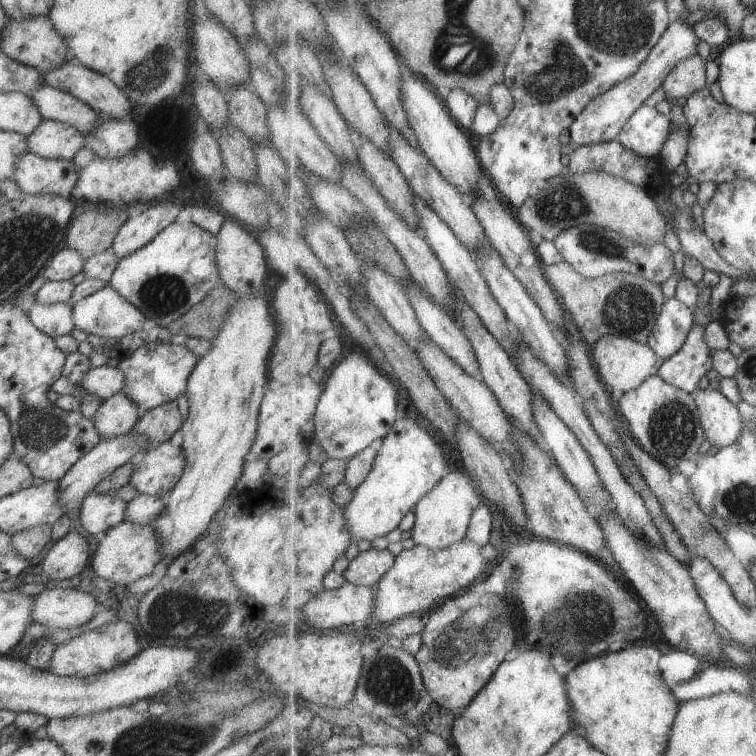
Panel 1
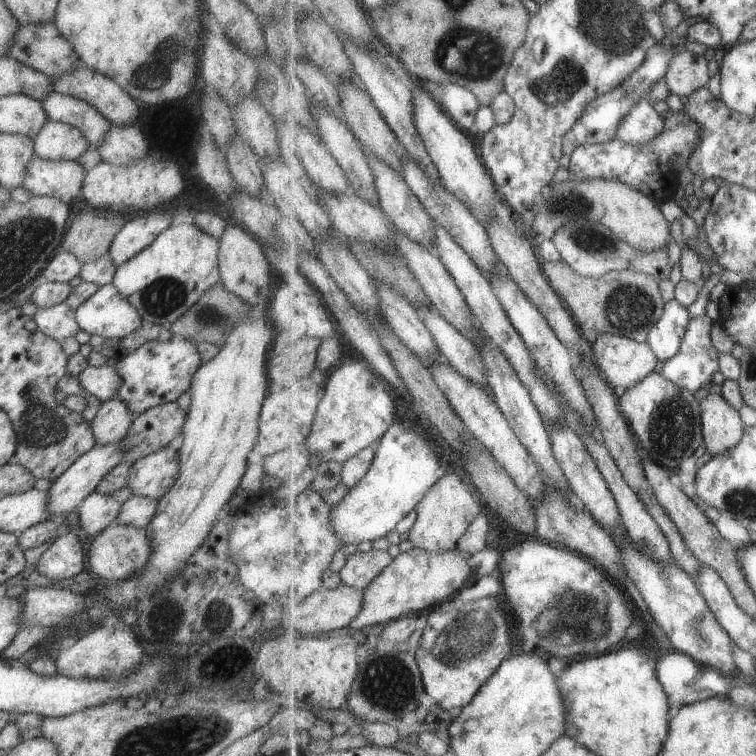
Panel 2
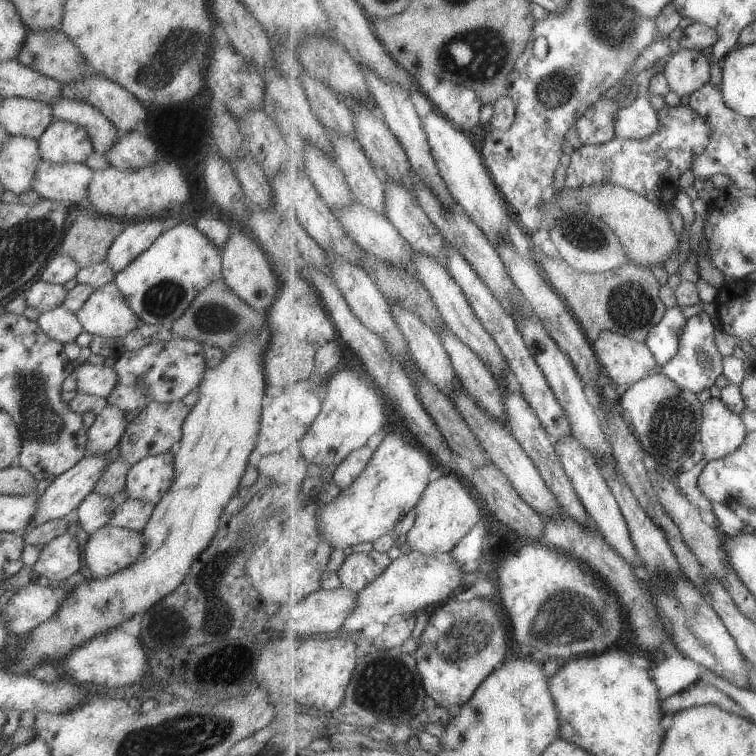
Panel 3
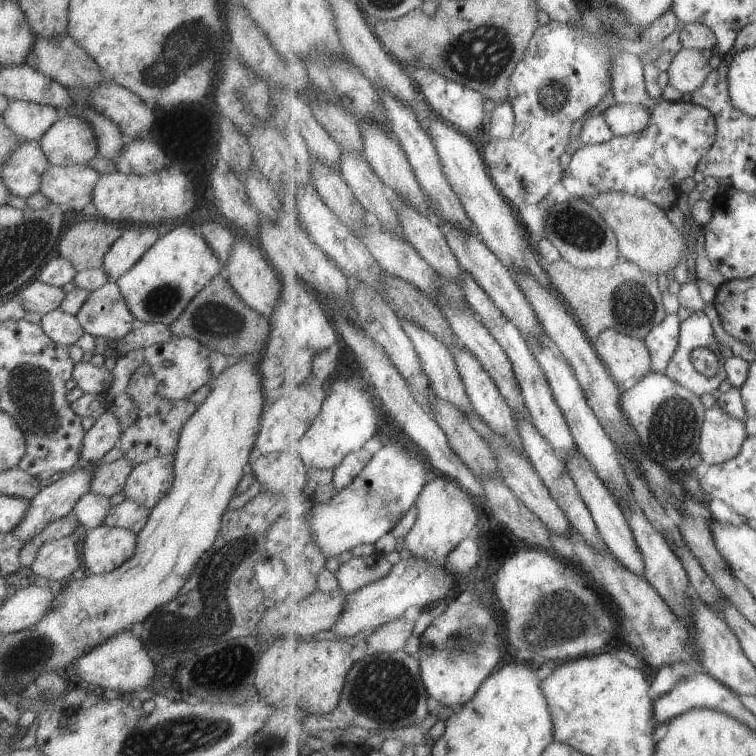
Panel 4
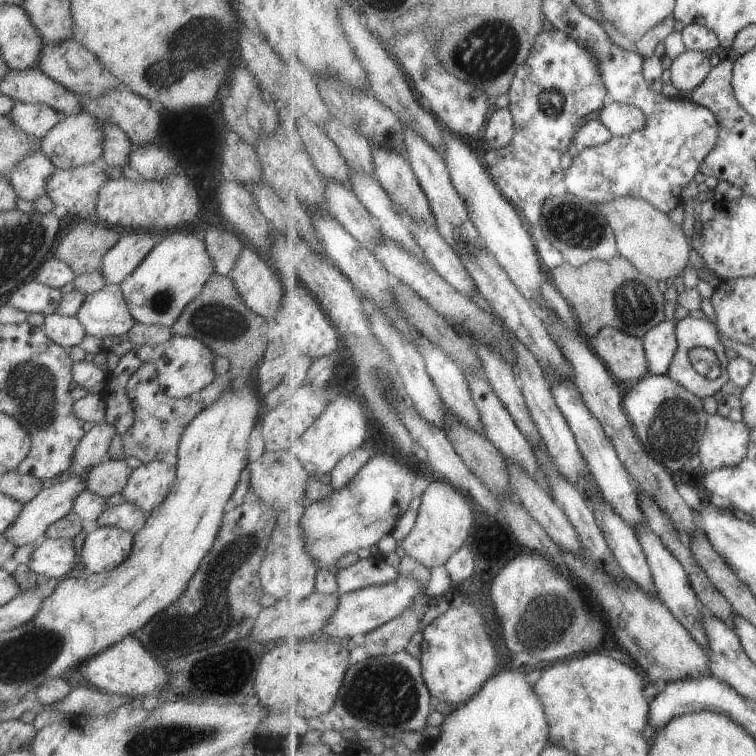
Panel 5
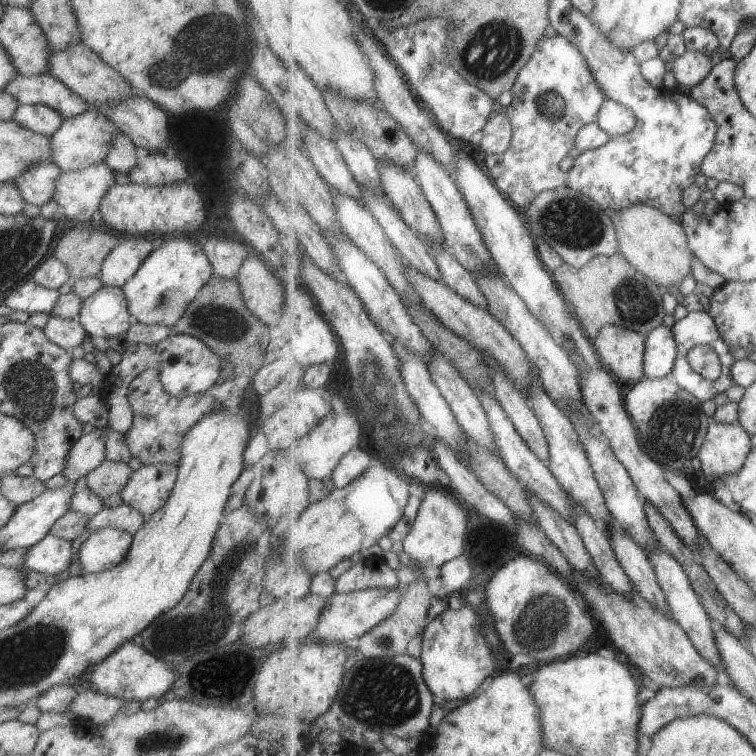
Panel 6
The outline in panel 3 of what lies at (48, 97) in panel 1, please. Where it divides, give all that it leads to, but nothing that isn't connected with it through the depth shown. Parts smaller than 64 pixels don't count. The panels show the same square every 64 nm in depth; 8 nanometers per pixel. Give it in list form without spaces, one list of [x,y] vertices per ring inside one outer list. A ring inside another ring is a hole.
[[[61,97],[49,106],[55,119],[82,126],[87,131],[93,150],[97,154],[106,153],[120,135],[111,121],[108,121],[96,108],[83,101]]]

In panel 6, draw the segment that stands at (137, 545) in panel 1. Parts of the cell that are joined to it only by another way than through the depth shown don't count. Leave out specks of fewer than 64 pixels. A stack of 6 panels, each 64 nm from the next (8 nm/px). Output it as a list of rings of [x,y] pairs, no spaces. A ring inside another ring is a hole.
[[[115,528],[90,532],[77,552],[82,573],[99,573],[117,566],[123,562],[131,542],[131,534]]]

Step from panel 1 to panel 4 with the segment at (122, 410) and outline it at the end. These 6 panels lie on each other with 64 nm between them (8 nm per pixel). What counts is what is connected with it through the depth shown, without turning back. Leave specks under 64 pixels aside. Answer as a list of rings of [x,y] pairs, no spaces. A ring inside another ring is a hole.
[[[105,409],[83,436],[78,465],[100,463],[101,458],[115,446],[115,442],[121,436],[119,424],[121,422]]]

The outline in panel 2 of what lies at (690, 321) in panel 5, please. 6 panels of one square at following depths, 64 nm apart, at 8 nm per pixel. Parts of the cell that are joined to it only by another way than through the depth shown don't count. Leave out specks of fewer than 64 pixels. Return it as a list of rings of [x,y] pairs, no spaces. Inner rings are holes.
[[[699,316],[691,320],[687,334],[683,338],[681,350],[676,356],[663,363],[661,374],[671,380],[676,386],[689,390],[691,393],[697,392],[702,386],[708,386],[713,374],[720,371],[719,368],[719,352],[711,342],[711,328],[713,328],[713,320],[707,316]]]

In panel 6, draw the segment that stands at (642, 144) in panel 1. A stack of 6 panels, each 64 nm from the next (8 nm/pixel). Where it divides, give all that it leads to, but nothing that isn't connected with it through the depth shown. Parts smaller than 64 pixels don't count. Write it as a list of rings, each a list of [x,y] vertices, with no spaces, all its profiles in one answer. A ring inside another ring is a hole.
[[[607,99],[598,113],[597,122],[605,132],[609,132],[611,137],[615,138],[633,132],[639,126],[639,116],[633,108]]]

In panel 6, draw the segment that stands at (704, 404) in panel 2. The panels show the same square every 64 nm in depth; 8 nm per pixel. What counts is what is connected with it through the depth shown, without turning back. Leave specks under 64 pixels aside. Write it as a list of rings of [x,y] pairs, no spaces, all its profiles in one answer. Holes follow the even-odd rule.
[[[711,419],[699,460],[709,480],[743,469],[751,453],[751,435],[740,422],[725,423]]]

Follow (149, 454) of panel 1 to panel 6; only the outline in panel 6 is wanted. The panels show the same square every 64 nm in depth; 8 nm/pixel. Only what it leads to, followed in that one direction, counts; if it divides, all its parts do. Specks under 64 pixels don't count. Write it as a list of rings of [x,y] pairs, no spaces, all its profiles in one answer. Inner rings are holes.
[[[173,464],[142,465],[132,472],[120,496],[124,504],[135,508],[147,521],[171,495],[177,469]]]

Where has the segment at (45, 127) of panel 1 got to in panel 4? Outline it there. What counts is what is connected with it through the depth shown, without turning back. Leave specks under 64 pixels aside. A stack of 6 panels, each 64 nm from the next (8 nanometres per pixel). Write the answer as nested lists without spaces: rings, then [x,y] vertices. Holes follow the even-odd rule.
[[[64,114],[39,138],[41,152],[49,165],[87,164],[97,155],[95,134],[83,118]]]

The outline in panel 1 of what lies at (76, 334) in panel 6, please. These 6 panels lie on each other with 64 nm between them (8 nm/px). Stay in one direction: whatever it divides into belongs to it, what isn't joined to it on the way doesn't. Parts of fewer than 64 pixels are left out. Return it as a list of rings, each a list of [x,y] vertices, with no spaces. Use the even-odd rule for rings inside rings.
[[[35,301],[26,316],[36,330],[51,339],[69,335],[74,327],[71,307],[65,303],[45,305]]]

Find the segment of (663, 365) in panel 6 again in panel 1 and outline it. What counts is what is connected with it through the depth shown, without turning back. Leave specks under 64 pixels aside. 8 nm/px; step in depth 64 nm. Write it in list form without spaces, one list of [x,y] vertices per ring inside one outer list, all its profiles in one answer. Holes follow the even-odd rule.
[[[675,296],[666,300],[656,328],[648,344],[662,360],[667,360],[682,350],[695,326],[694,308],[686,306]]]

